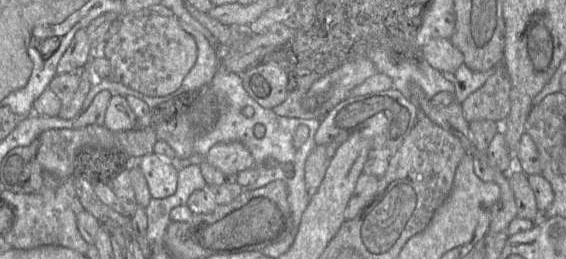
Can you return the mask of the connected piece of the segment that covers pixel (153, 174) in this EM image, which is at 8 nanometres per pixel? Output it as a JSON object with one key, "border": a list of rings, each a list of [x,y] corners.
{"border":[[[150,153],[136,161],[141,169],[152,198],[163,199],[177,190],[179,169],[175,160],[165,160]]]}

